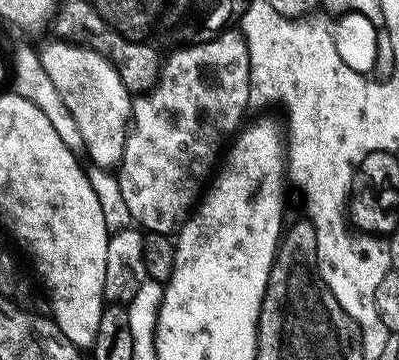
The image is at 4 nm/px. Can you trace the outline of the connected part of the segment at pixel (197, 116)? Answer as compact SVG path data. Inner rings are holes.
M224 29L223 33L215 35L208 42L183 44L180 50L175 50L168 58L166 56L162 59L158 77L155 79L154 85L146 92L139 92L134 95L131 104L131 121L127 131L127 139L125 140L125 148L123 149L123 155L117 167L117 177L121 188L122 199L125 200L126 207L129 208L129 213L132 217L131 221L136 227L153 234L165 234L168 236L174 235L178 231L179 227L187 221L193 207L198 203L201 195L204 193L205 187L208 185L209 179L212 177L213 171L220 161L221 151L224 149L225 143L240 129L241 123L244 121L243 113L246 110L249 110L249 48L247 47L246 40L243 39L242 33L238 29Z

